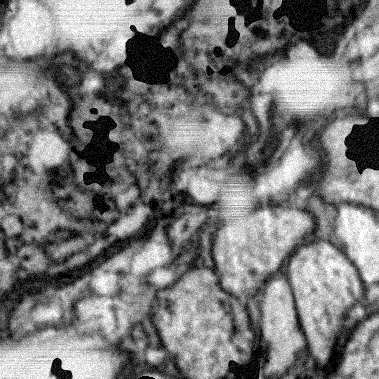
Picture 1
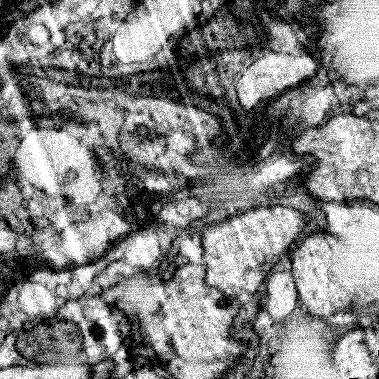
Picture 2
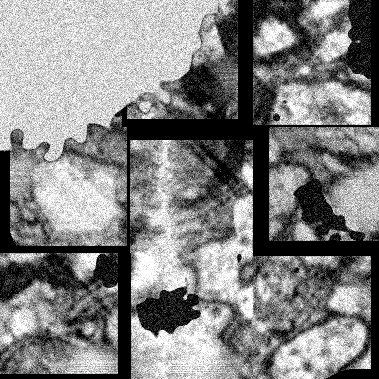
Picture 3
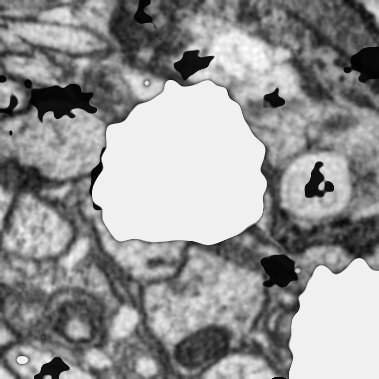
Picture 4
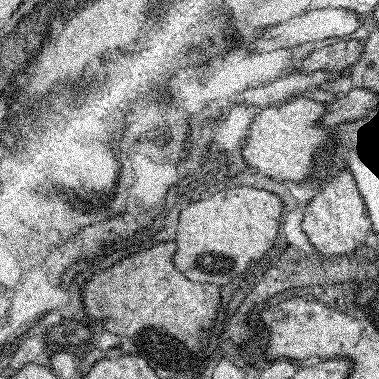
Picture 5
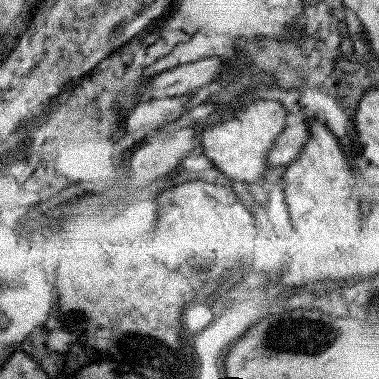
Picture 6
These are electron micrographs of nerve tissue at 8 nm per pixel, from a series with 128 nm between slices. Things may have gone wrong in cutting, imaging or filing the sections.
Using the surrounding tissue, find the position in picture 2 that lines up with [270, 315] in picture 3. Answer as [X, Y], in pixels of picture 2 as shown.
[276, 343]

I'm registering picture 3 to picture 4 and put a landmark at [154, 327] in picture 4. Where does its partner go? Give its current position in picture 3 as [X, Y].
[213, 347]

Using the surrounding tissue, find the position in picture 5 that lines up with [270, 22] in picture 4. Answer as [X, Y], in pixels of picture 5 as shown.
[114, 19]

